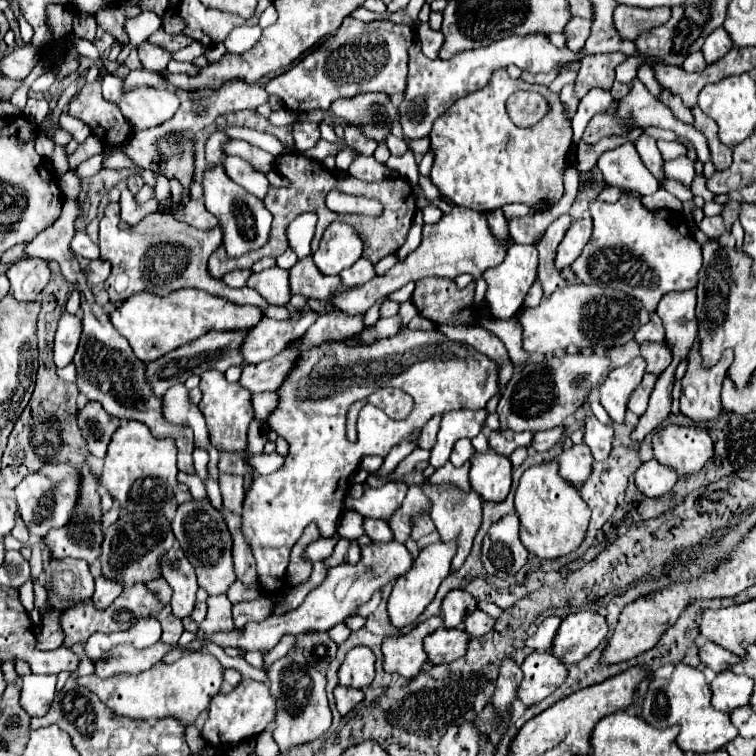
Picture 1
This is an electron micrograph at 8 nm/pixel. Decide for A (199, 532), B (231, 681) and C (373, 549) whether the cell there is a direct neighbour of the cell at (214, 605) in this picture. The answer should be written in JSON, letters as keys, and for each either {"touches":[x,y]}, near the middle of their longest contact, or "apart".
{"A":{"touches":[217,594]},"B":"apart","C":{"touches":[216,631]}}

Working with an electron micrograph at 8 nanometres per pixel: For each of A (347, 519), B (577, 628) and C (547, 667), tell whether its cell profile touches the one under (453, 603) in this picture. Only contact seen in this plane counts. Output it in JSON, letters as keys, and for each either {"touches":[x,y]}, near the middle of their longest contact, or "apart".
{"A":"apart","B":"apart","C":"apart"}

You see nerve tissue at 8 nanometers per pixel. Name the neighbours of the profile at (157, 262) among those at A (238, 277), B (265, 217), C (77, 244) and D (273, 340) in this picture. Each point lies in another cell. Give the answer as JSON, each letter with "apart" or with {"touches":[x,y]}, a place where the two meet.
{"A":{"touches":[230,285]},"B":{"touches":[222,233]},"C":{"touches":[99,249]},"D":{"touches":[279,319]}}

